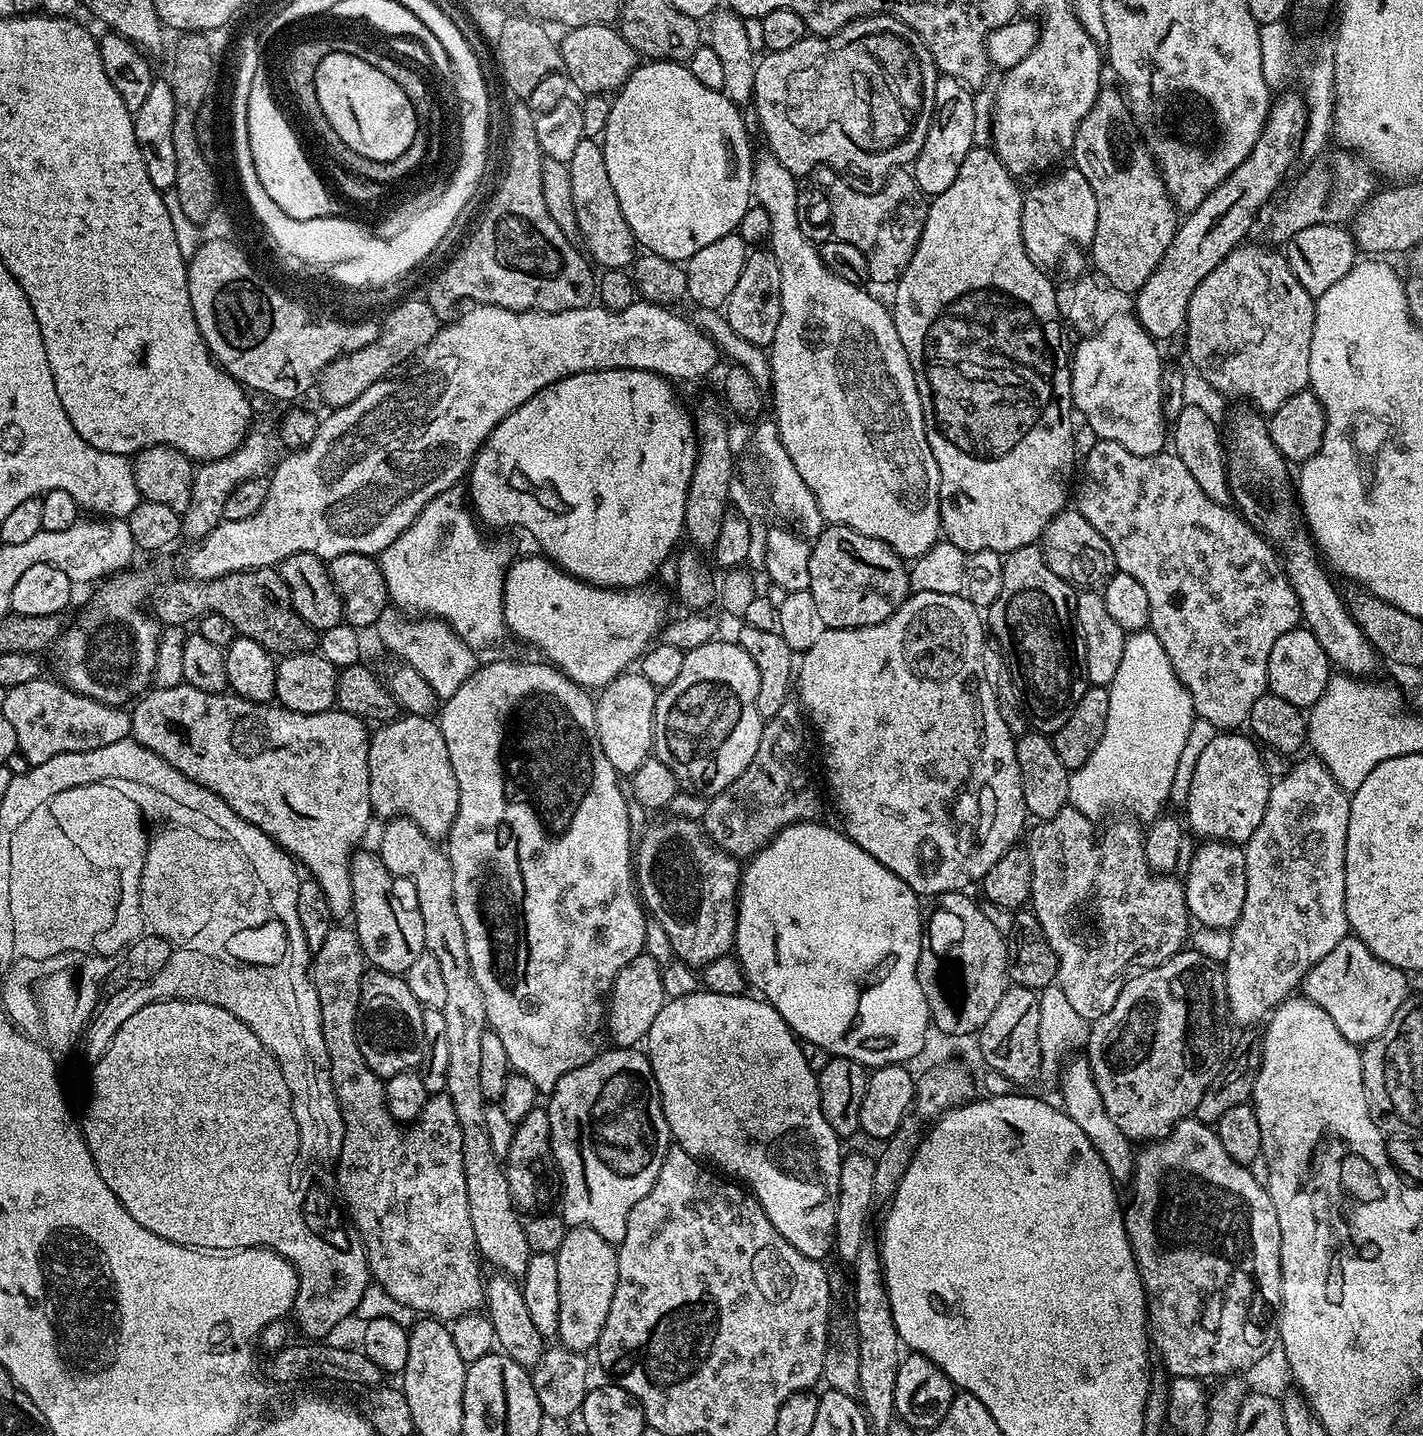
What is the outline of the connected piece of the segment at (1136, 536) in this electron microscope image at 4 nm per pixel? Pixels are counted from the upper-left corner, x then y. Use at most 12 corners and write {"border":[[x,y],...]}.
{"border":[[1097,439],[1078,510],[1236,730],[1302,620],[1275,548],[1182,458]]}

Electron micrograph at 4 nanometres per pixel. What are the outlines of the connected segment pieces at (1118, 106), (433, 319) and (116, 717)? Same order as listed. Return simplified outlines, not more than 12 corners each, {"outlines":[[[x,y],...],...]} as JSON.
{"outlines":[[[1101,87],[1070,160],[1097,199],[1095,271],[1135,294],[1178,227],[1125,93]],[[427,299],[393,303],[376,340],[324,367],[332,410],[391,377],[440,333]],[[37,678],[3,693],[29,765],[131,737],[131,711]]]}

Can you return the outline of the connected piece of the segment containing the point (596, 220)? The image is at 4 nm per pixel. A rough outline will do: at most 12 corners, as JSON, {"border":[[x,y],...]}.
{"border":[[603,147],[568,160],[578,236],[591,263],[627,269],[638,245]]}

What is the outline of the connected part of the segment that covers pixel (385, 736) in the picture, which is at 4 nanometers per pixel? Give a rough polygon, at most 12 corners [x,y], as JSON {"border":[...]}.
{"border":[[439,723],[368,741],[373,813],[443,841],[458,814]]}

